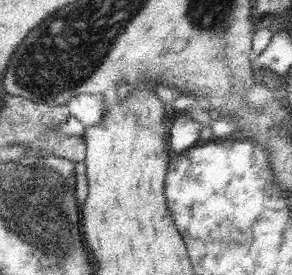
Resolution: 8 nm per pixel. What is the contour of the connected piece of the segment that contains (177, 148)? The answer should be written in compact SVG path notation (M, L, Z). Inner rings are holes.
M187 114L171 115L168 120L168 150L181 154L195 146L199 139L199 122L189 119Z

